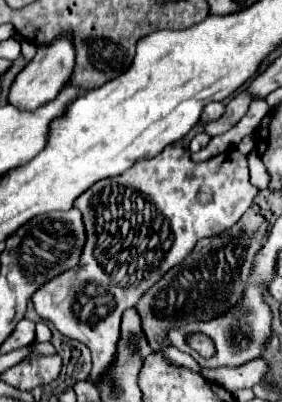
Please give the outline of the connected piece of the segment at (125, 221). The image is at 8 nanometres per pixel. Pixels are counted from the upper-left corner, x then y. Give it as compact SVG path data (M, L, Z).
M167 146L159 156L135 162L127 172L115 178L103 178L95 182L85 194L75 200L75 206L83 214L87 228L87 244L77 268L57 276L33 294L33 306L37 314L51 322L63 336L83 342L93 354L91 378L105 374L115 358L121 314L137 304L137 298L157 284L167 270L181 264L201 238L217 236L233 226L257 196L257 188L249 182L247 158L237 148L227 150L207 162L193 162L189 152L181 146Z

